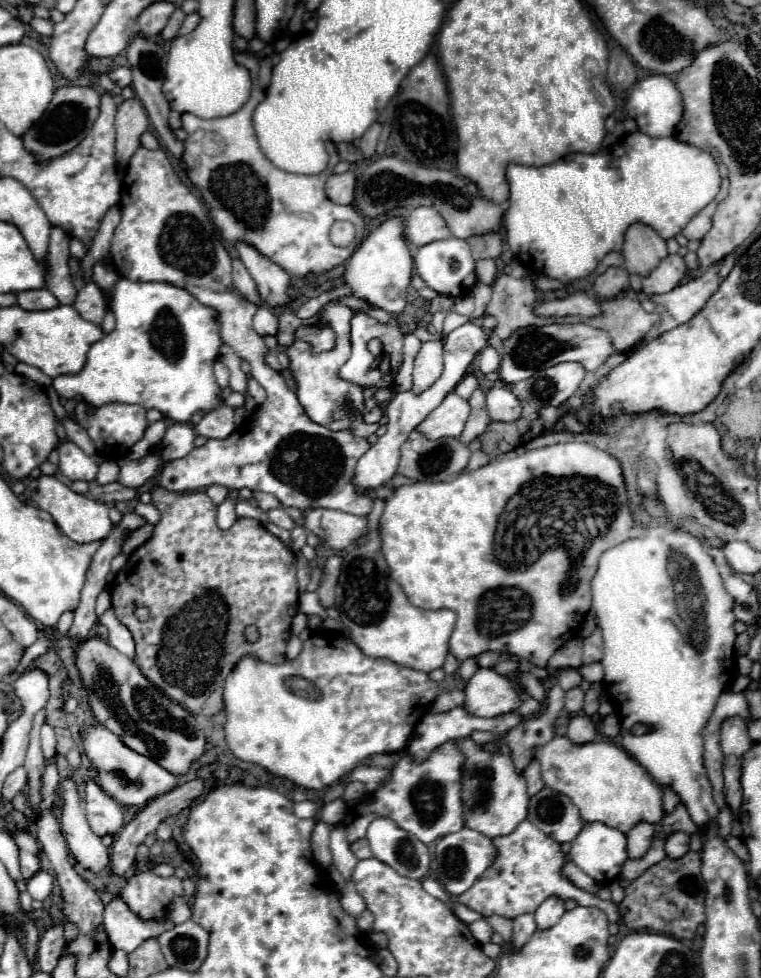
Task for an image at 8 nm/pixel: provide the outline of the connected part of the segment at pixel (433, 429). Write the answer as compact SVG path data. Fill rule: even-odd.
M449 392L443 402L417 426L427 438L457 438L461 436L469 418L469 402L455 392Z

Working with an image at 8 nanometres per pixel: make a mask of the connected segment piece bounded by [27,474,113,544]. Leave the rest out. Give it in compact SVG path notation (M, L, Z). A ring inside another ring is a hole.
M41 474L37 480L31 480L27 486L27 494L29 498L43 508L45 512L49 512L53 516L53 520L57 522L57 526L61 528L61 532L71 538L77 544L87 544L87 542L95 542L95 540L103 540L111 534L113 530L113 522L109 518L109 508L103 502L85 498L81 494L75 494L69 486L65 486L63 482L59 482L53 476L45 476Z

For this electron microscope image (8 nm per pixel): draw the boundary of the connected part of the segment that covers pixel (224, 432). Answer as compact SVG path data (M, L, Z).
M227 404L207 412L199 424L195 424L195 432L205 438L227 438L235 430L233 426L233 408Z

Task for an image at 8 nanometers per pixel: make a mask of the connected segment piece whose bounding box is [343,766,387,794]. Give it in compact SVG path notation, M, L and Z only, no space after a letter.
M357 766L353 772L347 774L347 778L343 780L345 784L351 782L363 782L367 792L375 792L375 788L379 786L381 780L387 778L387 768L371 768L371 766Z

